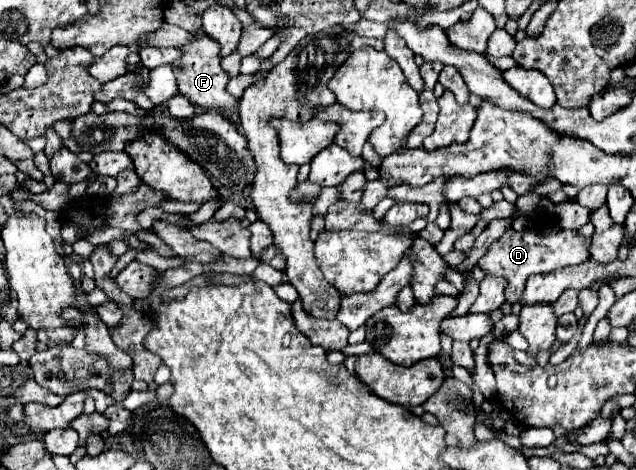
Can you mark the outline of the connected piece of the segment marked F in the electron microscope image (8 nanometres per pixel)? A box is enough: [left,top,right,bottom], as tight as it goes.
[178,31,238,111]

